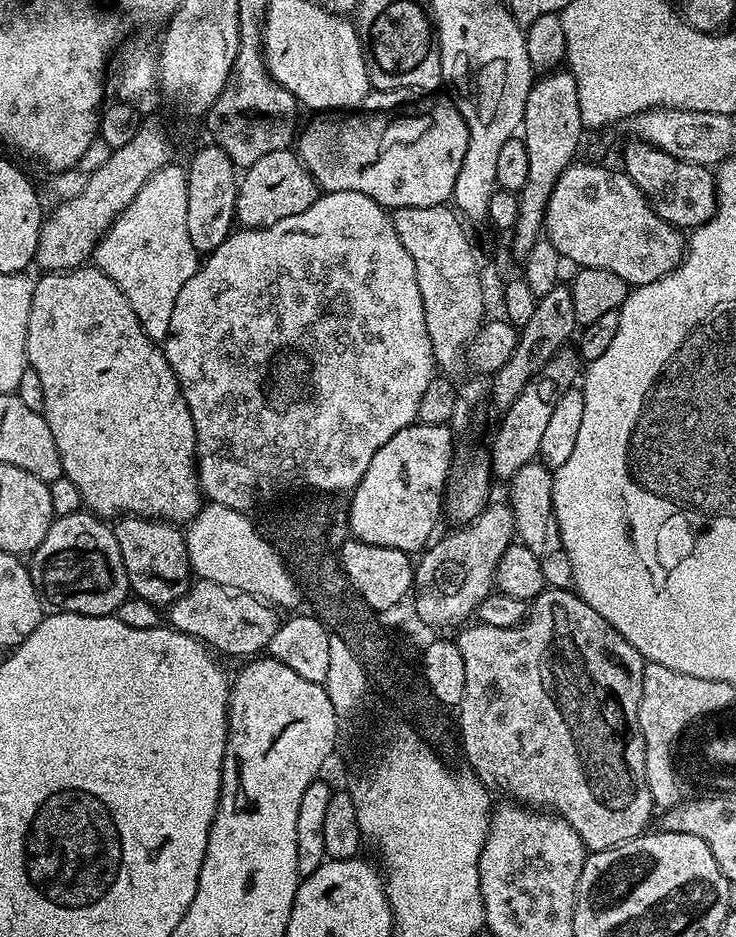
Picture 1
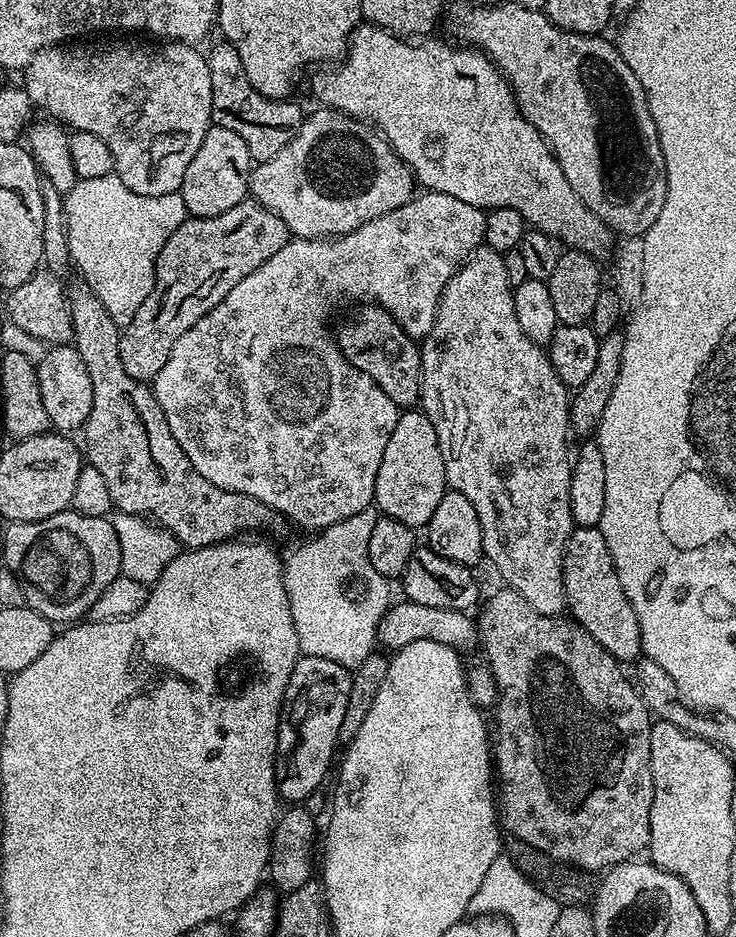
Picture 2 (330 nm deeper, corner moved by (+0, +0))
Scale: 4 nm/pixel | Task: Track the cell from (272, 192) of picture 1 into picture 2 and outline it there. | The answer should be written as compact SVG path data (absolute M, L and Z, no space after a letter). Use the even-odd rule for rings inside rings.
M251 198L238 202L238 206L230 206L226 214L184 220L182 226L166 238L166 246L162 246L158 254L154 286L146 302L138 306L138 314L134 314L121 331L120 349L126 374L135 380L155 380L158 370L166 366L174 342L178 342L198 318L214 310L246 274L254 274L266 258L274 258L289 239L286 222Z

